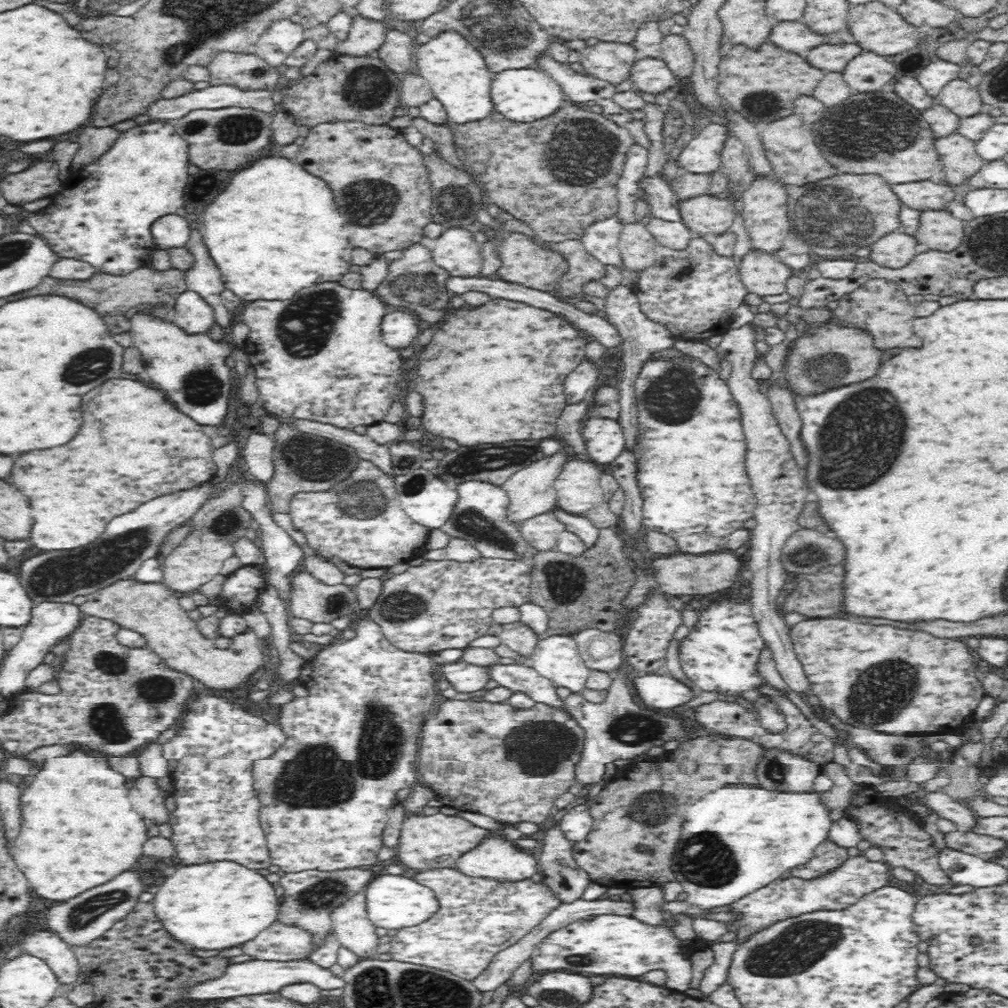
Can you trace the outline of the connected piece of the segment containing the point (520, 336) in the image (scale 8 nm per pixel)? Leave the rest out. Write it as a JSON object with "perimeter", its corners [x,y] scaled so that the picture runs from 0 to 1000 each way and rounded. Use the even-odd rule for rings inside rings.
{"perimeter":[[[489,296],[488,300],[476,306],[456,306],[454,310],[440,314],[440,319],[432,324],[427,339],[417,349],[413,349],[415,353],[411,353],[415,357],[415,365],[406,381],[411,383],[415,391],[419,391],[421,397],[417,426],[437,435],[450,437],[456,442],[539,437],[552,433],[552,417],[556,415],[560,403],[563,403],[561,377],[580,354],[581,340],[573,333],[572,326],[565,322],[565,318],[560,321],[548,312],[526,306],[518,300]],[[520,323],[536,323],[536,329],[524,329],[530,325]]]}

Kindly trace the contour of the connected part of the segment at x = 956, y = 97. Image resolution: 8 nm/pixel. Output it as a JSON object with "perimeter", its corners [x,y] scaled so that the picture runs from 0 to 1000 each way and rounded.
{"perimeter":[[[946,78],[927,97],[929,103],[938,106],[953,118],[974,111],[974,96],[969,86],[964,87],[956,78]]]}

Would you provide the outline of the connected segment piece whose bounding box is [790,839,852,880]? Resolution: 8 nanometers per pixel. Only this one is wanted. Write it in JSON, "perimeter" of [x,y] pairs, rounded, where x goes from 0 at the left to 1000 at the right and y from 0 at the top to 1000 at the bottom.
{"perimeter":[[[821,832],[813,837],[800,857],[785,861],[784,869],[792,873],[812,873],[835,859],[843,850],[841,841]]]}

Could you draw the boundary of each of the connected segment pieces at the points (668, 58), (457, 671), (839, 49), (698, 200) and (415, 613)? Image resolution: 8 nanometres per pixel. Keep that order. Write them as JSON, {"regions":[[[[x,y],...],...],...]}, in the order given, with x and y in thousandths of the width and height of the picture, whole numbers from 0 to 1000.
{"regions":[[[[660,36],[656,44],[655,59],[669,73],[669,76],[683,77],[688,74],[689,56],[683,41],[678,36]]],[[[460,655],[438,660],[438,673],[452,684],[453,687],[470,688],[479,685],[484,678],[484,670],[480,662],[464,659]]],[[[848,43],[816,44],[802,51],[802,62],[820,72],[837,72],[849,56],[860,52]]],[[[706,192],[689,194],[673,200],[673,211],[679,225],[687,227],[691,235],[711,235],[724,230],[731,208],[726,198],[713,197]]],[[[478,552],[466,558],[421,555],[416,562],[407,562],[398,569],[379,576],[377,591],[364,612],[377,620],[387,638],[405,647],[427,650],[442,643],[461,644],[468,635],[484,629],[486,621],[492,618],[489,612],[491,605],[500,602],[516,603],[526,598],[526,566],[527,560],[522,558]]]]}

